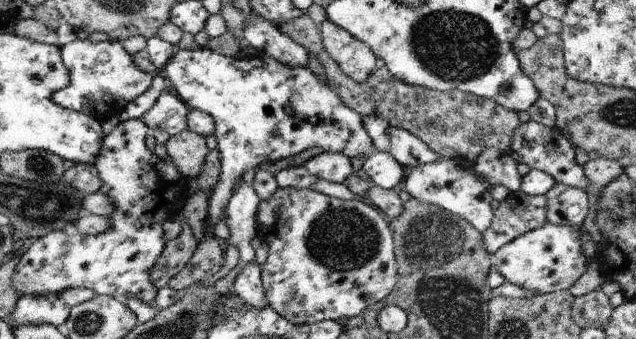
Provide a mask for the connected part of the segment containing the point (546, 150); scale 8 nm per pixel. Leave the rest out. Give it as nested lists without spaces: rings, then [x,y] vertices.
[[[527,120],[520,123],[518,128],[515,128],[514,132],[512,132],[510,146],[506,148],[505,153],[518,164],[525,164],[529,169],[545,172],[556,183],[572,188],[580,188],[580,190],[584,191],[588,186],[588,180],[586,180],[586,176],[582,172],[582,166],[574,160],[575,151],[576,149],[571,142],[555,127],[544,126],[544,124],[538,124],[534,120]]]

